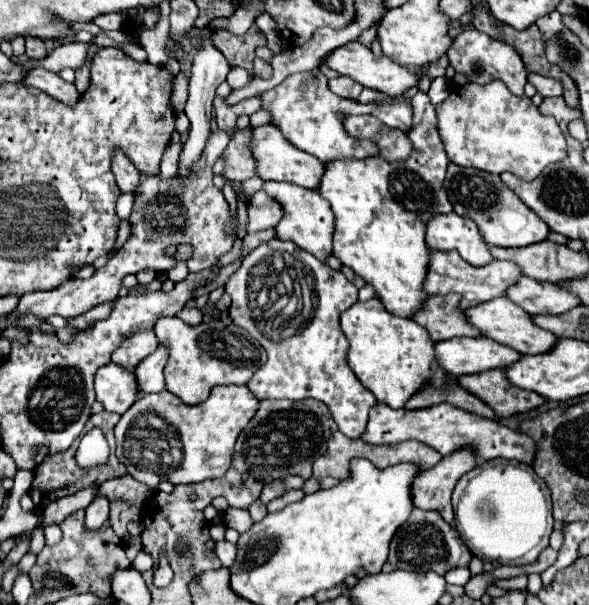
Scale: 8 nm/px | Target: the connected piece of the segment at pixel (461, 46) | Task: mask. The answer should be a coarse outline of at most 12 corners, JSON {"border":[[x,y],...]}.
{"border":[[463,30],[447,52],[455,72],[483,86],[503,80],[525,96],[527,70],[505,42]]}

